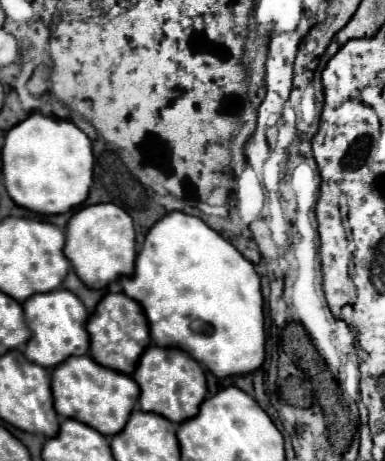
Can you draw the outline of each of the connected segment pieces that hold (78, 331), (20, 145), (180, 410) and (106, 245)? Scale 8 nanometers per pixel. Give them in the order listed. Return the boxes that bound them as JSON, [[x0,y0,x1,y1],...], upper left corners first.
[[23,289,89,369],[3,115,93,215],[133,345,207,423],[65,203,135,289]]

